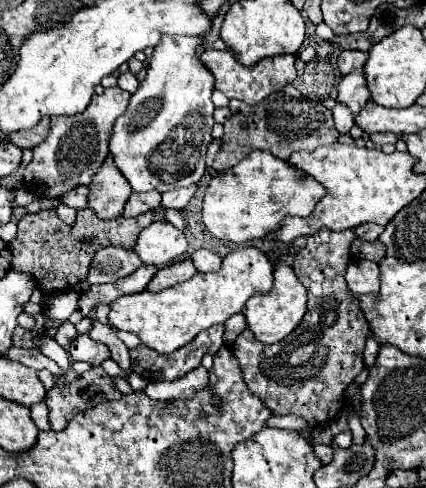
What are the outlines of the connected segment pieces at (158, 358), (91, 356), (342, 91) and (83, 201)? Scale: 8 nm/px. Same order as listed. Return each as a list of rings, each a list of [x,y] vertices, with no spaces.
[[[212,326],[200,332],[190,344],[166,354],[146,348],[140,344],[138,348],[130,348],[130,358],[134,362],[134,372],[142,374],[142,378],[156,382],[156,380],[178,380],[184,374],[196,370],[206,354],[216,354],[222,348],[222,334],[224,326]]]
[[[88,334],[76,336],[72,340],[68,352],[70,352],[72,360],[84,360],[84,362],[90,362],[92,366],[100,366],[100,362],[110,358],[110,350],[106,348],[106,344],[94,342]]]
[[[354,70],[352,74],[344,76],[340,86],[338,86],[338,98],[340,104],[344,104],[354,116],[366,106],[366,102],[370,100],[370,92],[366,86],[366,78],[362,74],[362,70]]]
[[[78,186],[72,192],[66,194],[66,198],[62,198],[64,204],[76,208],[76,210],[84,210],[88,208],[88,186]]]

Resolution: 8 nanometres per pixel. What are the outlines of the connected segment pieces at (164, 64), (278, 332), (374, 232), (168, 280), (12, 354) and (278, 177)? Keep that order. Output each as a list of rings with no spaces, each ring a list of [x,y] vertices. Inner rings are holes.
[[[208,32],[202,36],[162,36],[160,44],[152,52],[146,80],[140,84],[138,92],[132,94],[126,114],[122,114],[114,124],[110,152],[116,166],[136,192],[158,190],[164,194],[174,188],[198,184],[206,172],[204,160],[214,128],[214,104],[210,100],[214,90],[214,74],[202,64],[198,54],[198,48],[206,42],[206,36]]]
[[[286,264],[276,266],[274,270],[274,288],[270,294],[256,294],[246,302],[244,316],[246,316],[246,326],[254,332],[256,340],[262,344],[276,344],[282,338],[286,338],[302,320],[306,314],[306,288],[302,282],[296,278],[294,270]]]
[[[362,224],[362,226],[358,226],[354,232],[356,232],[356,236],[360,238],[360,240],[368,240],[368,242],[372,242],[372,240],[376,240],[380,234],[382,234],[382,226],[376,226],[376,224]]]
[[[184,260],[184,262],[176,262],[168,268],[162,268],[162,272],[158,272],[152,282],[148,284],[148,292],[162,292],[164,288],[170,288],[170,286],[176,286],[176,284],[182,284],[186,280],[190,280],[192,276],[196,274],[194,270],[194,264],[190,260]]]
[[[12,346],[12,348],[8,350],[6,358],[16,360],[16,362],[20,362],[20,364],[26,364],[26,366],[30,366],[30,368],[34,368],[34,370],[44,370],[44,368],[48,368],[54,377],[63,374],[62,369],[53,360],[46,358],[38,348],[34,348],[34,350],[24,350],[24,348]]]
[[[256,150],[234,168],[212,178],[204,194],[202,220],[212,236],[234,244],[246,244],[278,230],[286,216],[310,216],[324,194],[326,188],[322,188],[318,180],[310,180],[310,176],[302,174],[302,170],[294,168],[288,160],[278,160],[270,152]]]

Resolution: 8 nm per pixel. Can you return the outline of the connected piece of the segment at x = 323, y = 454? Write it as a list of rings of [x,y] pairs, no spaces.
[[[313,445],[314,454],[322,464],[328,464],[333,459],[334,448],[331,445]]]

